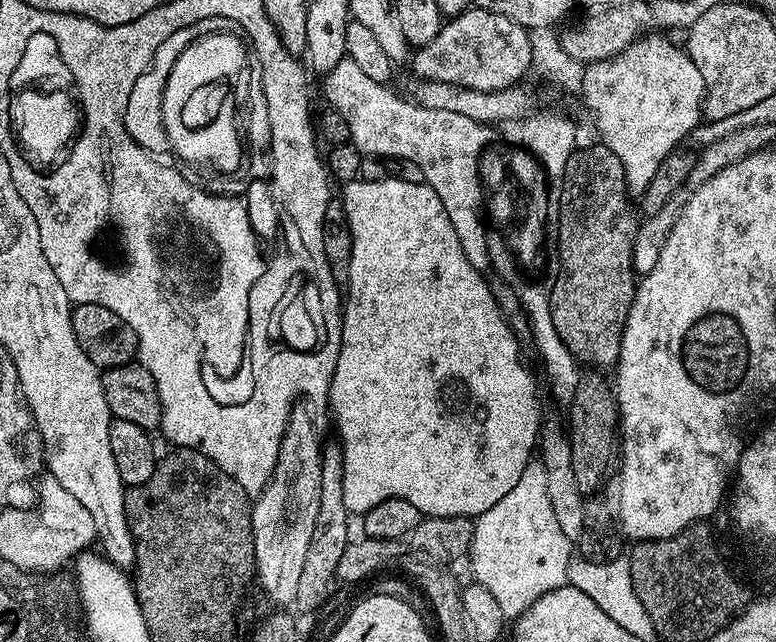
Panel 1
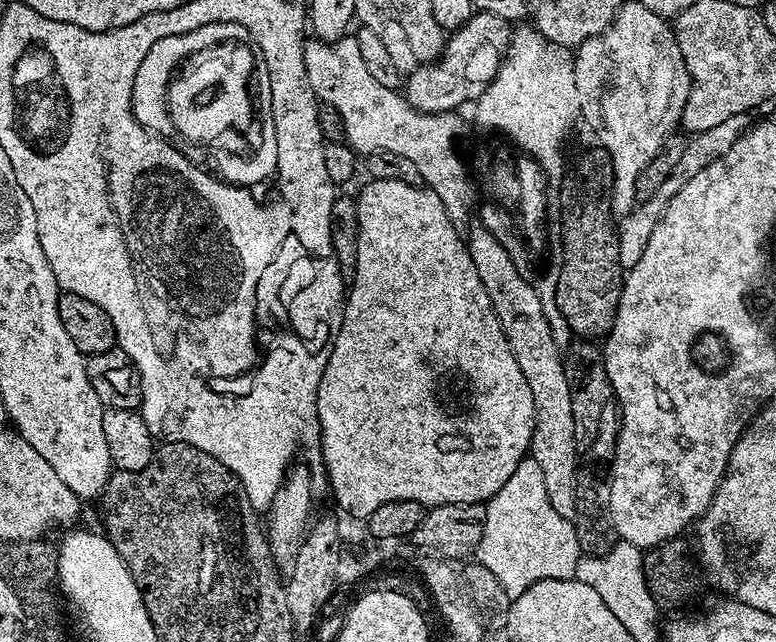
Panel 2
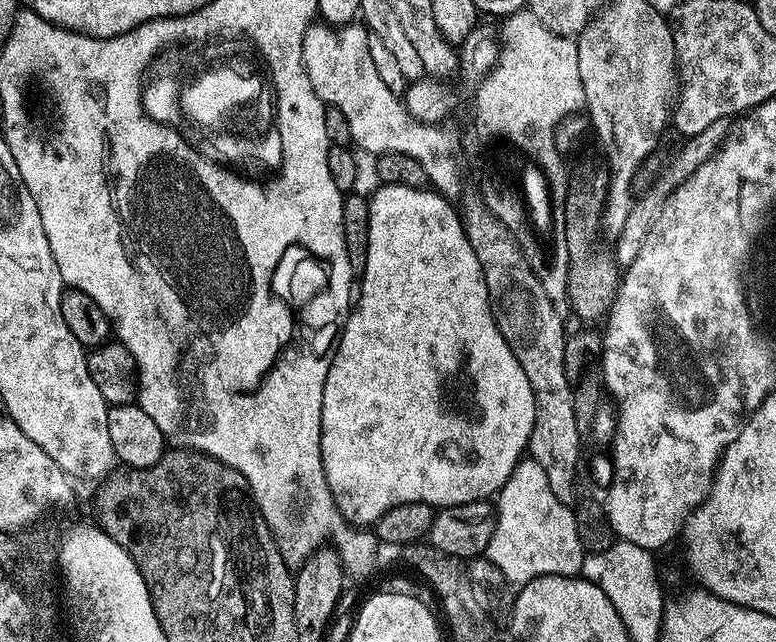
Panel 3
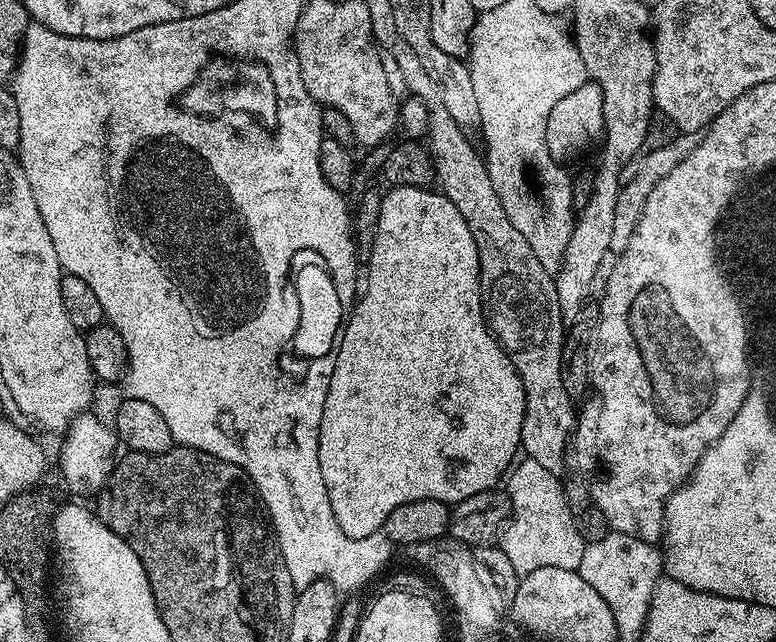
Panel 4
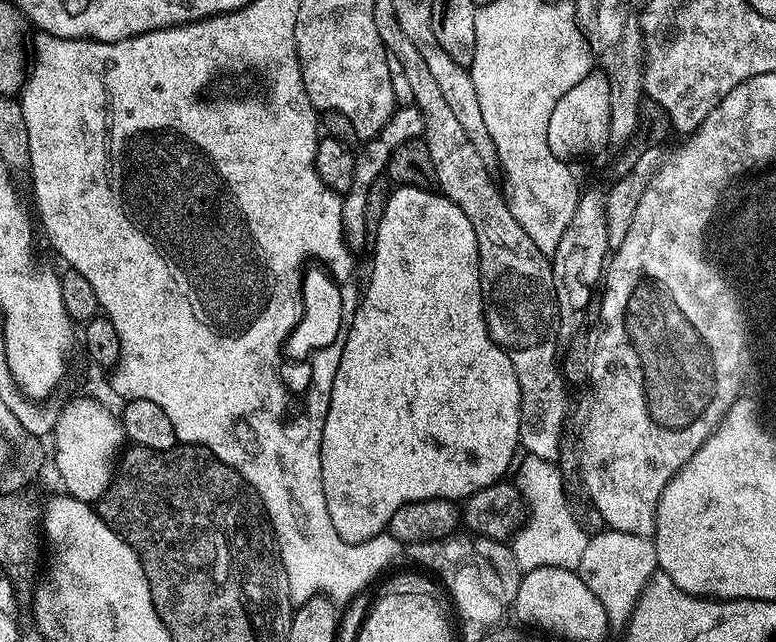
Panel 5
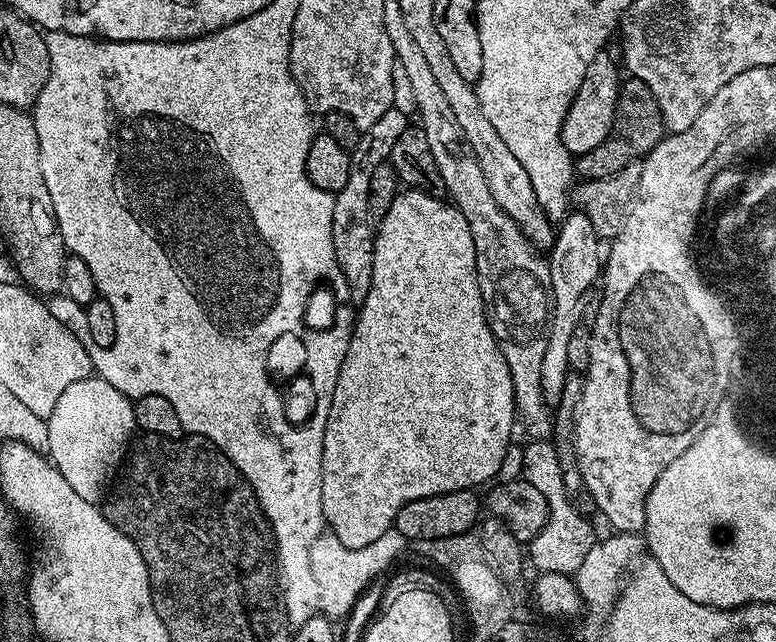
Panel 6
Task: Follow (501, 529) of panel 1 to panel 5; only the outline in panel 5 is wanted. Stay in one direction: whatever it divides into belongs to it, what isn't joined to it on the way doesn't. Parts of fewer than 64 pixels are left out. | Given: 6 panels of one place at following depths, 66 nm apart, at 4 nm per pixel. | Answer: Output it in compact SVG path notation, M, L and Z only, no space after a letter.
M525 455L523 459L515 465L514 483L526 497L527 520L510 540L514 558L518 558L518 566L524 572L542 566L576 570L590 536L582 530L582 526L578 526L578 522L574 522L574 517L570 514L563 490L564 475L553 461L546 458Z

